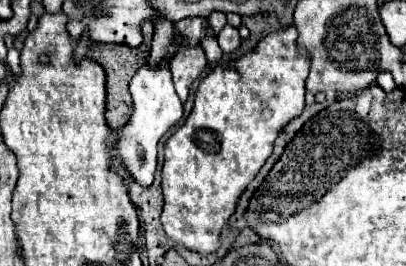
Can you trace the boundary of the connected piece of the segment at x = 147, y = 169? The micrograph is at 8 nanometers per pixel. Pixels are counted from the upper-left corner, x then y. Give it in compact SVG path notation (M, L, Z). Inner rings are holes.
M170 56L162 58L158 64L150 64L148 60L138 68L136 76L130 80L130 92L134 98L134 114L130 122L120 130L120 138L116 144L116 156L126 164L132 176L142 184L150 186L156 172L156 146L158 140L182 120L184 108L174 90L172 72L170 72Z

